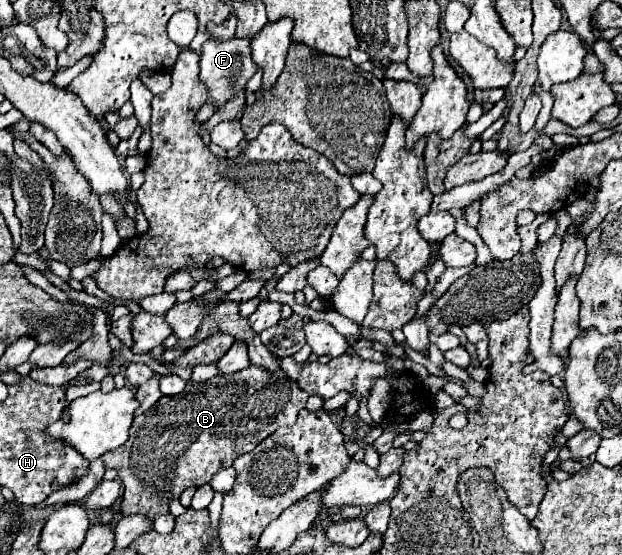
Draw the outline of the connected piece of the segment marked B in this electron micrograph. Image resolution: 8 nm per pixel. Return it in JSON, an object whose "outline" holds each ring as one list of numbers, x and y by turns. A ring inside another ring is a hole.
{"outline":[[247,366,241,372,235,374,223,374,215,376,203,382,189,382,185,388,185,394,177,396,163,396,159,404,151,406,151,410,143,412,141,416,135,418,131,426,129,440,115,448,109,450,107,454,101,456,105,466,115,468,119,472,119,478,123,482,123,502,121,502,121,512,123,516,131,514,167,514,169,512,169,502,173,498,179,498,183,490,195,486,209,484,209,480,223,468,233,466,233,462,241,456,251,452,261,440,271,436,277,428,281,426,293,426,297,420,299,410,305,408,309,394,301,392,295,380,287,378,279,370,279,374,271,374,269,370,263,370,261,366]]}

